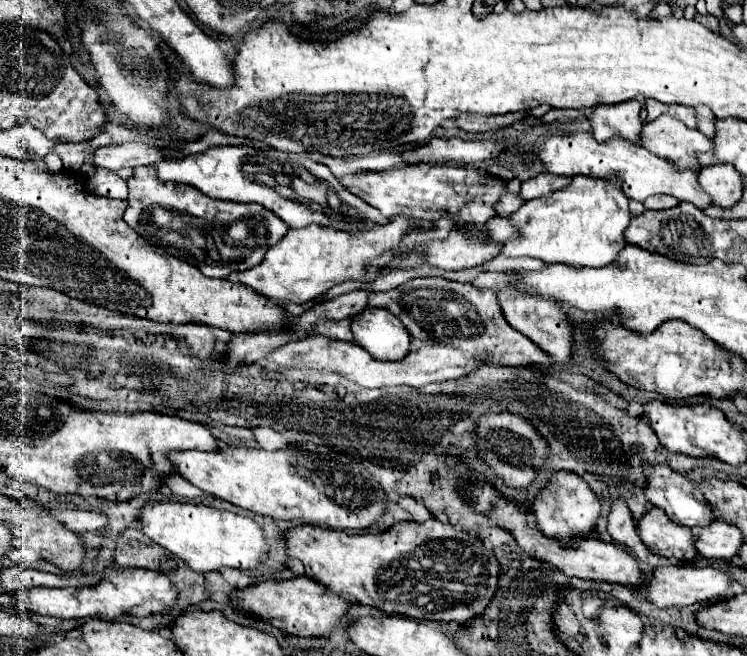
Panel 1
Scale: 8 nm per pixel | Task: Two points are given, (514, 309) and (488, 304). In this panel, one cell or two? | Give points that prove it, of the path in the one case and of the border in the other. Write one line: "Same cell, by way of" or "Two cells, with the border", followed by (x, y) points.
Two cells, with the border (495, 291), (504, 317), (507, 318), (508, 325), (511, 325), (516, 331), (523, 333), (530, 341), (536, 343), (542, 351), (547, 353)

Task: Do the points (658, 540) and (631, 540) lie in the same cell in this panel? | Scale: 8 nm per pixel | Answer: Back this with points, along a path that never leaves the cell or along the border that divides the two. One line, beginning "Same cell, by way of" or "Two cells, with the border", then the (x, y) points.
Two cells, with the border (637, 522), (637, 534), (644, 542), (644, 545), (657, 556), (685, 562), (693, 561), (698, 556)

